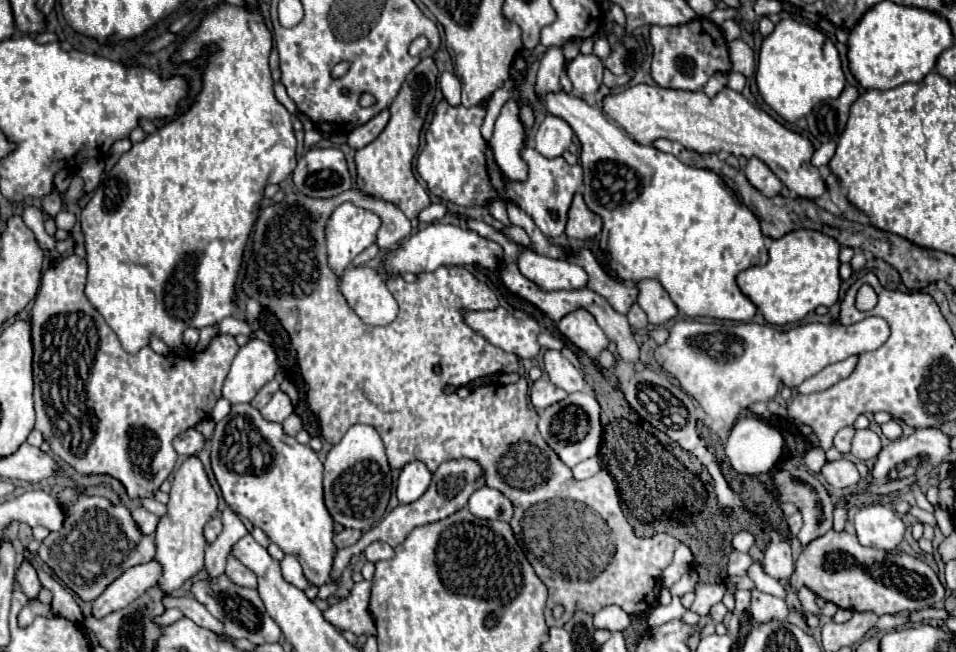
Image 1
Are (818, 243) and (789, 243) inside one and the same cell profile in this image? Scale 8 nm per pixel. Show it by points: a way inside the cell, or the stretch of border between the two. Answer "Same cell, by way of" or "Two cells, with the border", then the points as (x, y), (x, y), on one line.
Same cell, by way of (817, 249)

